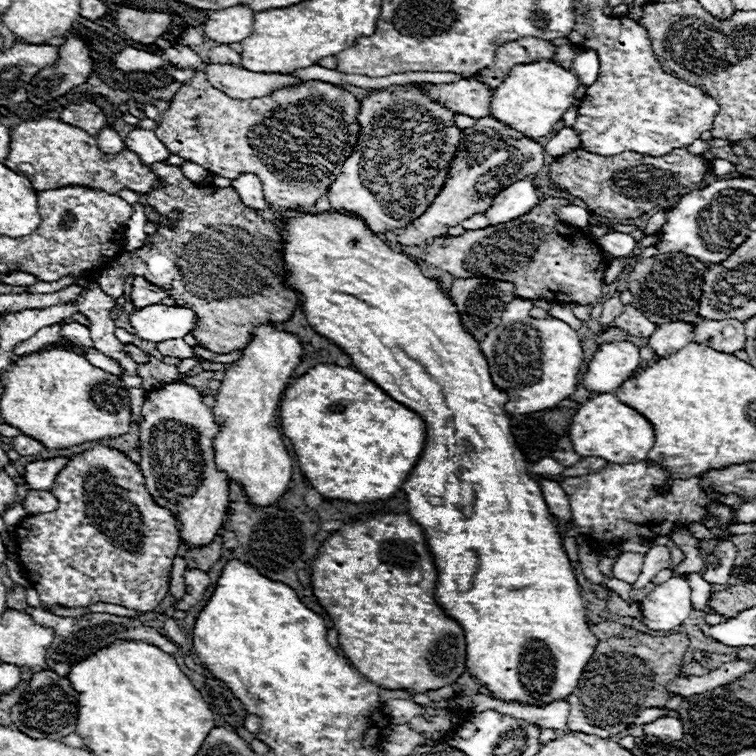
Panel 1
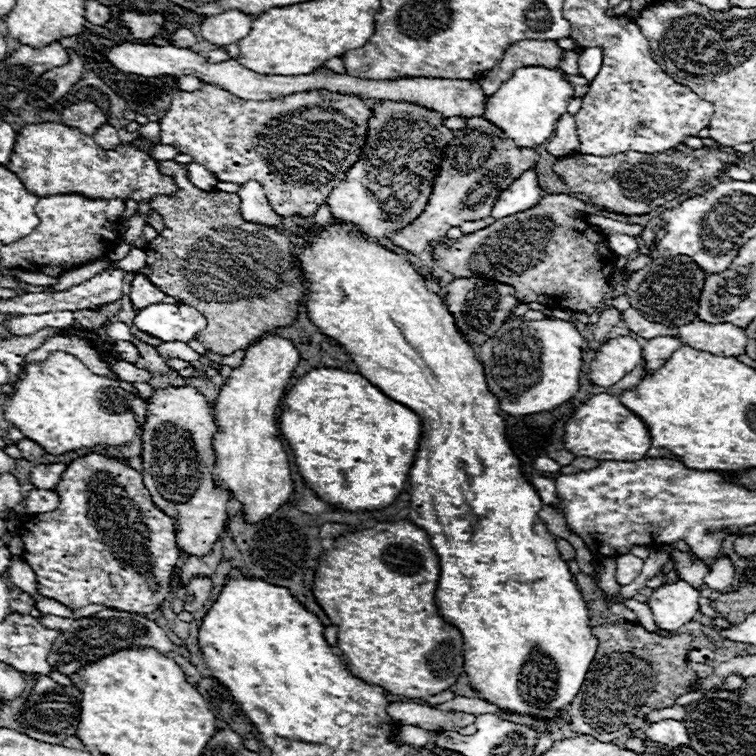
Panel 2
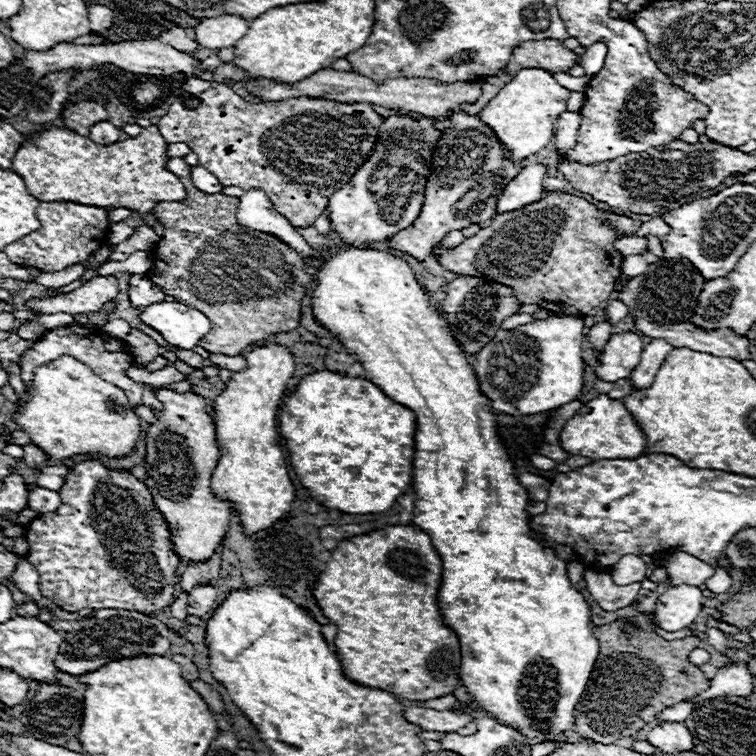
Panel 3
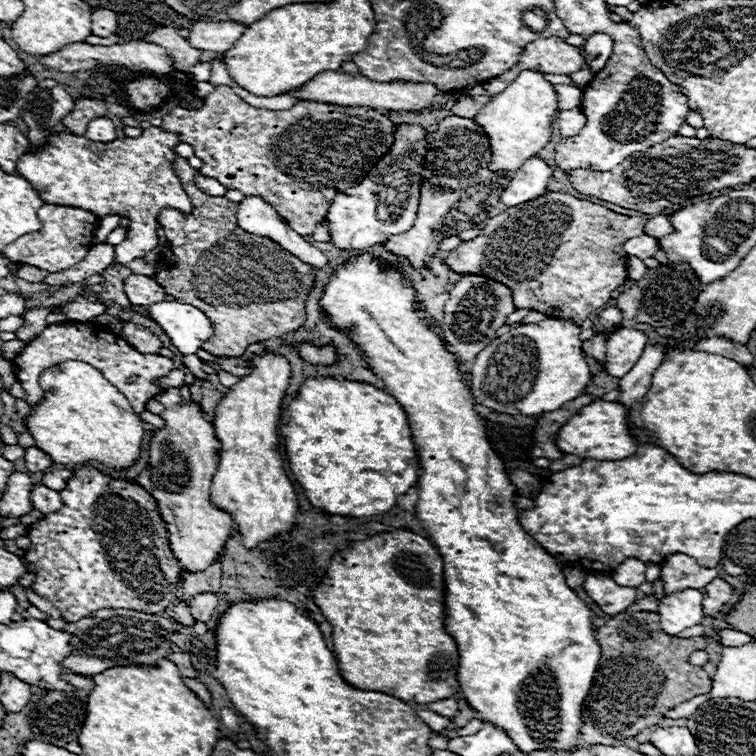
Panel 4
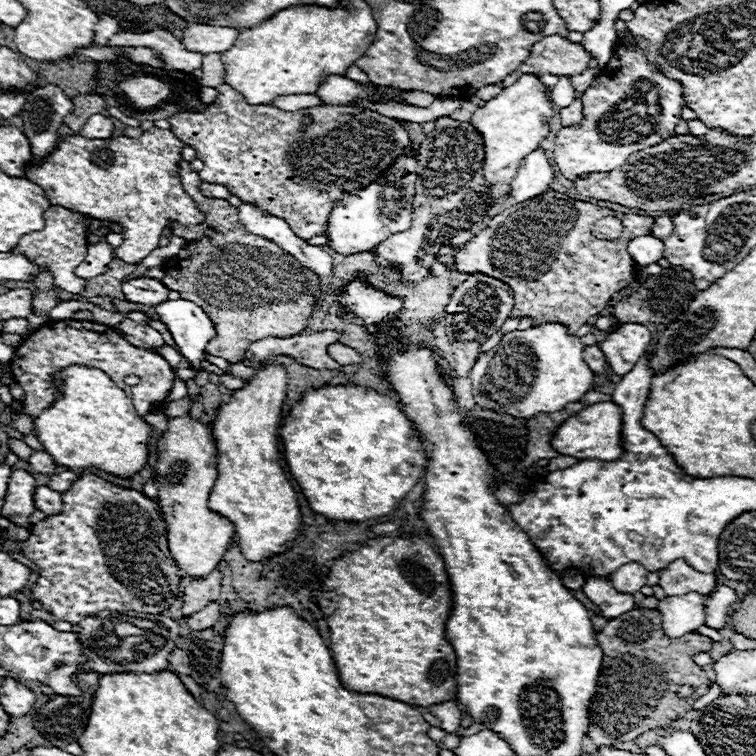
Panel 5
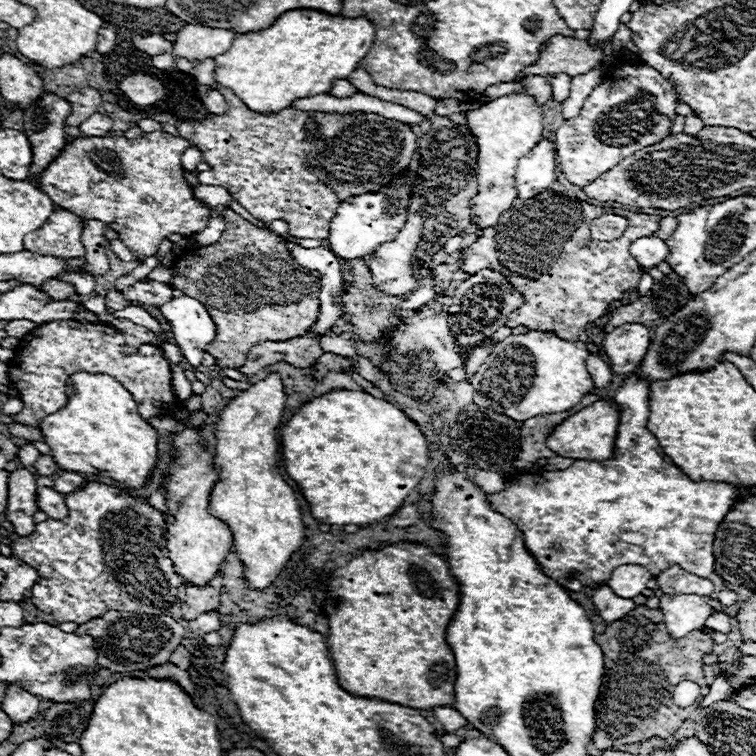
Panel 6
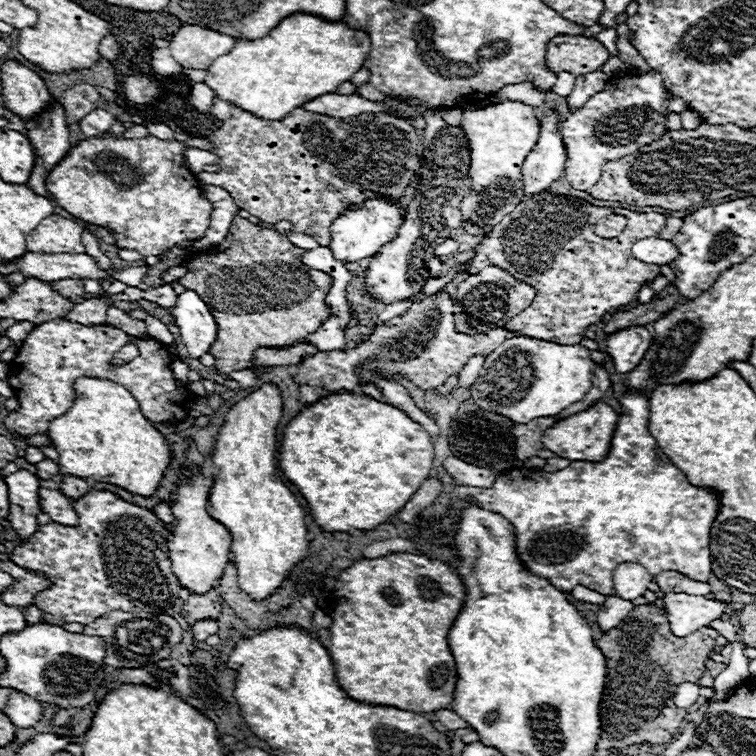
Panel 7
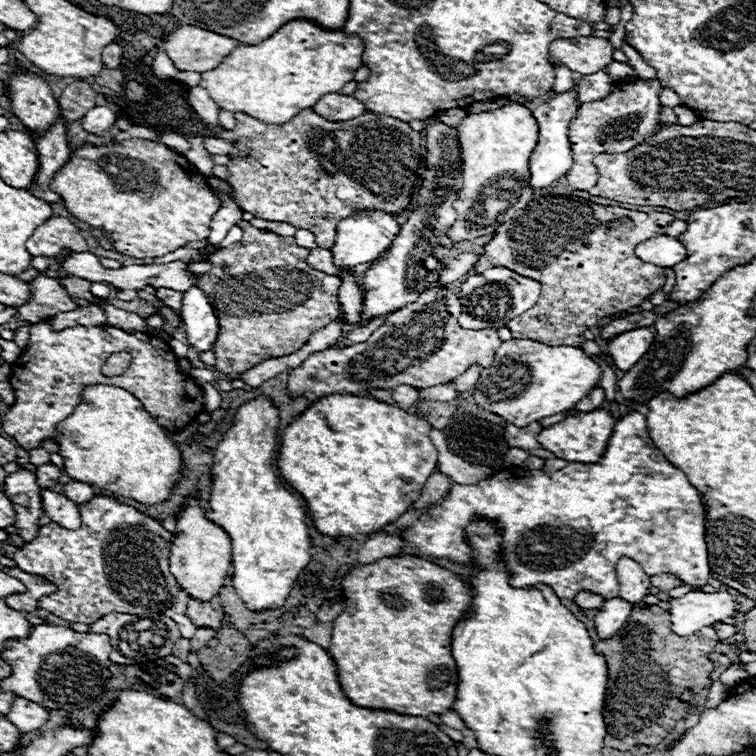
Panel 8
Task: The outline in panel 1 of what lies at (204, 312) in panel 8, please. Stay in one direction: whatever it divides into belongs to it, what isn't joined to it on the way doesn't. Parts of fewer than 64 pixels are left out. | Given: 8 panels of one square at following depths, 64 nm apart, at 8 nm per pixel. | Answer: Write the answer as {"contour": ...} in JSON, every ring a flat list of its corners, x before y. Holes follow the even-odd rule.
{"contour":[[150,304,130,316,130,326,134,328,136,336,148,342,184,338,192,332,194,322,196,316,192,310,164,304]]}

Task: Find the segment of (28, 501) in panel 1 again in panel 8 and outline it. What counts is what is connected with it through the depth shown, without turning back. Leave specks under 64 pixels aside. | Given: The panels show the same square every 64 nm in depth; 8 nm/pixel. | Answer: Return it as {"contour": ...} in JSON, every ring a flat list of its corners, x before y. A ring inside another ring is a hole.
{"contour":[[42,490,42,506,44,514,52,518,56,524,64,528,78,528,80,526,80,512,78,506,68,500,64,494,52,492,52,490]]}

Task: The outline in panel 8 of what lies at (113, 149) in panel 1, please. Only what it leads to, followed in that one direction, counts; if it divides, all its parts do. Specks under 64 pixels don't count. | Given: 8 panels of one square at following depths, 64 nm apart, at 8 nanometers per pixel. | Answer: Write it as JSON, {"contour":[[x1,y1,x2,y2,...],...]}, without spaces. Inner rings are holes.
{"contour":[[96,106,82,118,82,128,88,134,100,134,100,132,108,130,110,126,114,126,114,122,116,122,116,114,110,108]]}

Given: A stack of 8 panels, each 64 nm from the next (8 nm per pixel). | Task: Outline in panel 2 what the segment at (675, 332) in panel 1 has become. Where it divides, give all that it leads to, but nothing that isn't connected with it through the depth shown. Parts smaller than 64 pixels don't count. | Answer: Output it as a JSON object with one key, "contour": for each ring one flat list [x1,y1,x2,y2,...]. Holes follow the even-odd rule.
{"contour":[[656,336,648,340,642,348,642,354,646,358,646,372,660,368,666,362,666,358,672,356,672,352,676,352,680,346,684,346,684,342,676,336]]}

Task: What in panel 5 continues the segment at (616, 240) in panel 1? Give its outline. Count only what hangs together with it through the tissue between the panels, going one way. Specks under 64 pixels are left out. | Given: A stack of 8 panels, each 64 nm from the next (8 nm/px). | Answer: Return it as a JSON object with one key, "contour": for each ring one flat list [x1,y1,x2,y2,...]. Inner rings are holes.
{"contour":[[640,236,640,238,632,238,628,242,628,254,632,254,632,258,640,264,640,266,646,266,646,264,652,264,652,262,658,262,658,258,662,258,662,252,664,252,664,244,662,240,654,238,654,236]]}

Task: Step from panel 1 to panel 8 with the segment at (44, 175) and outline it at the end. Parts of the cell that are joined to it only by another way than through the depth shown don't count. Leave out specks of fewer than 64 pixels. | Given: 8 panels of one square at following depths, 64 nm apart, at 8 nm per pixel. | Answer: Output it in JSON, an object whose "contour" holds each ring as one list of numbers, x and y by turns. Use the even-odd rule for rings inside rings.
{"contour":[[142,138,124,140,124,142,118,142,118,144,106,142,106,144,100,144,100,146,86,144,86,146,78,148,78,150,70,156,70,160,62,166,62,170,56,172,56,176,54,176,52,182,50,182,50,190,56,192,56,194,62,198,64,208,66,208,72,216,76,216,78,220,90,224,92,228,104,228,108,234,112,234,110,240,112,240,114,250,118,250,118,252,122,252,122,254,126,254,126,256,132,256,132,258,158,258,158,256,164,256,164,254,168,254,168,252,174,252,174,250,182,248,182,246,188,244,188,242,206,240,206,238,208,238,208,232,210,232,212,214,220,208,220,202,218,202,218,198,210,192,210,188,208,188,204,176,202,176,182,154,178,154,174,148,170,148,170,146,166,146,166,144,156,144,156,142,152,142,152,140,142,140]]}

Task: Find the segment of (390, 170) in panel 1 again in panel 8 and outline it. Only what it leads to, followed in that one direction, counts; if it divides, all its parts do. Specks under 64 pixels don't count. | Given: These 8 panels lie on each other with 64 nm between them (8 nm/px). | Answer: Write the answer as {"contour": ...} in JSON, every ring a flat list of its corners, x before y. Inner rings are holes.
{"contour":[[362,210,358,214,352,214,338,222,336,226,336,242,332,246,332,258,336,266,352,268,356,264,370,264,374,262,396,238,400,230,400,224,396,222,396,216,382,210]]}

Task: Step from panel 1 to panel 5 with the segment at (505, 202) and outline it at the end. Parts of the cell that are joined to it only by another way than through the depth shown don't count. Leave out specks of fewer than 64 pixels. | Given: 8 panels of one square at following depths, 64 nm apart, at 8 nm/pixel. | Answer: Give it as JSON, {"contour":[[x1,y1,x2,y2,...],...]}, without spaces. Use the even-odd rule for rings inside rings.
{"contour":[[534,150,520,162,520,170,512,180,508,200,524,202,536,198,548,190,548,184,554,180,554,168,546,158,544,150]]}

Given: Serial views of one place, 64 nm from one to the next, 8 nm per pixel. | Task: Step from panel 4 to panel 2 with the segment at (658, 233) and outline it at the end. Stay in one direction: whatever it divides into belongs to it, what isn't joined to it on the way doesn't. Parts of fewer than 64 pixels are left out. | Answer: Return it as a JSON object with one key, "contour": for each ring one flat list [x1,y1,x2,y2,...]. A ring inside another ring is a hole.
{"contour":[[588,216,586,220,588,220,588,224,592,222,592,226,598,226,598,230,602,230,604,234,620,232,620,234,634,234,634,236,638,236,644,230,638,224,626,224,626,222,610,220,610,218,604,218,604,216]]}

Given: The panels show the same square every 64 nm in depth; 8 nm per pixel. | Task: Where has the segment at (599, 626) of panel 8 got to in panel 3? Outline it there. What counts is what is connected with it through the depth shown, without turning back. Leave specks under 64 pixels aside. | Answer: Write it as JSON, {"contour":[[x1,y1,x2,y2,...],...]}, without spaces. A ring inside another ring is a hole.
{"contour":[[586,570,584,580,588,584,588,592,592,594,592,598,608,612,630,606,642,588,642,582,616,586,608,574,598,572,598,570]]}

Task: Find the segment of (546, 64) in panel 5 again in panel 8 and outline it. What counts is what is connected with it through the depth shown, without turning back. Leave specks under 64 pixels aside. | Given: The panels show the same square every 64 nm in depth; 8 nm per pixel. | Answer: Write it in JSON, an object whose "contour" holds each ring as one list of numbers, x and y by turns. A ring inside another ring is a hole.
{"contour":[[578,36,578,38,556,38,550,44,548,60,550,64,560,64,570,68,576,74,592,74,604,70,612,58,612,44,596,36]]}

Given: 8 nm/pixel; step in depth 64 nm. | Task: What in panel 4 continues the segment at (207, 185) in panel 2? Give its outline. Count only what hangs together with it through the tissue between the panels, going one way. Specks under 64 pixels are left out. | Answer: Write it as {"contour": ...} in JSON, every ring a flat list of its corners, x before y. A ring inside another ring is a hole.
{"contour":[[200,170,196,172,194,182,196,182,196,186,200,186,200,190,204,190,204,194,214,194,214,196,224,196,226,194,226,188,216,178,208,178]]}

